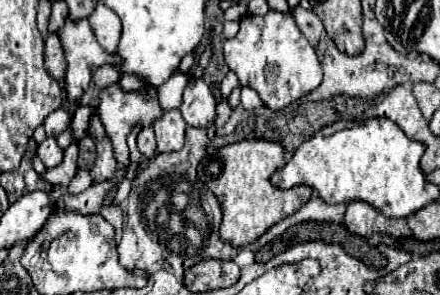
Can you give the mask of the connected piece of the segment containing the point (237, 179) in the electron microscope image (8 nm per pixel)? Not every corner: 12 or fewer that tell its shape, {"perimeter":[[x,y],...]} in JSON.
{"perimeter":[[241,141],[203,157],[219,237],[245,247],[311,199],[271,175],[283,147]]}

